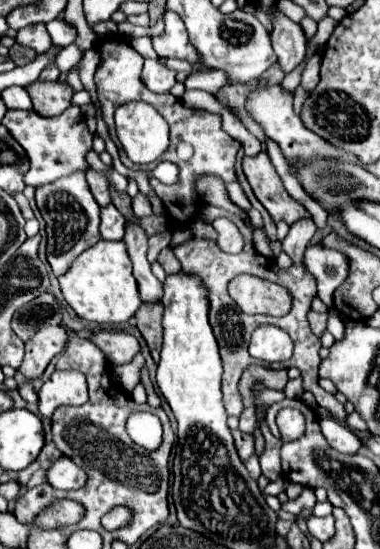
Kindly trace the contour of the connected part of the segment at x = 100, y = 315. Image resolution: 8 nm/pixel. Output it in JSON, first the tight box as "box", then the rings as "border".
{"box":[60,240,142,322],"border":[[[100,240],[90,250],[82,252],[74,266],[60,278],[62,294],[74,312],[88,322],[126,322],[142,306],[138,284],[132,276],[132,262],[124,242]]]}

